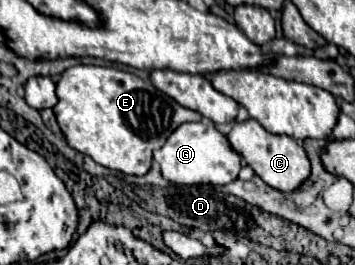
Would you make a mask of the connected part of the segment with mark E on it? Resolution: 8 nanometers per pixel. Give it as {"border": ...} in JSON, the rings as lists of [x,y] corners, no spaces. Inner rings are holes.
{"border":[[[84,64],[70,66],[70,70],[64,70],[60,82],[56,84],[56,96],[58,96],[58,104],[52,110],[68,146],[90,156],[94,162],[110,170],[118,170],[118,172],[134,174],[134,176],[144,176],[150,170],[154,148],[164,146],[170,132],[174,132],[184,122],[202,120],[198,112],[180,106],[174,98],[154,88],[150,80],[142,80],[140,76],[134,76],[118,68],[84,66]]]}

